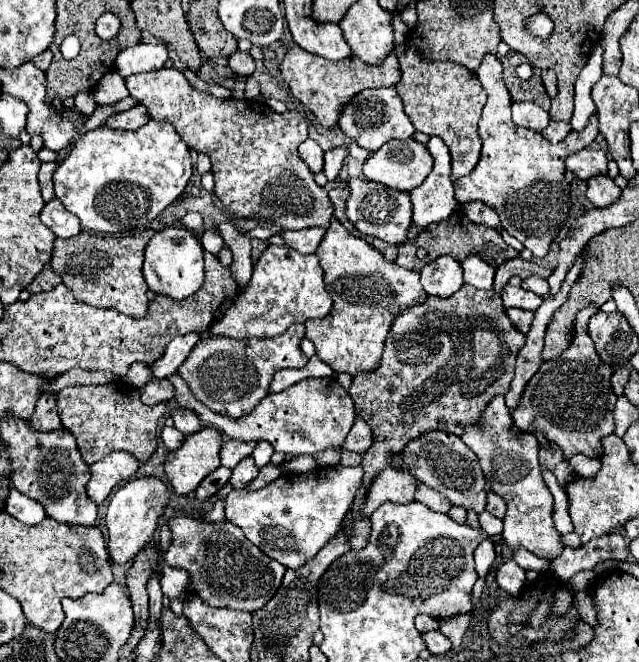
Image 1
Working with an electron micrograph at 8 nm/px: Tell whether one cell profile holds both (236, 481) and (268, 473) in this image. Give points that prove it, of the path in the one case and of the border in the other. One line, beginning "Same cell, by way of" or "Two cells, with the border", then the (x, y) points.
Two cells, with the border (246, 489), (246, 485), (249, 485), (251, 482), (253, 482), (253, 480), (255, 480), (255, 478), (257, 478), (257, 476), (259, 475), (259, 469)

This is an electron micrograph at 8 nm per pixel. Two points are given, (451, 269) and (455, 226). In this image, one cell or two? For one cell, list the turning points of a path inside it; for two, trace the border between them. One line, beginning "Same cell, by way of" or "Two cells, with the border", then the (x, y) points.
Two cells, with the border (420, 272), (425, 262), (432, 262), (442, 255), (452, 256), (457, 262), (461, 263)

